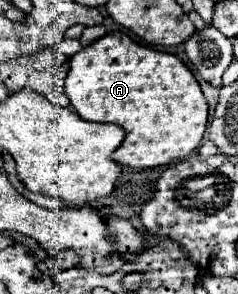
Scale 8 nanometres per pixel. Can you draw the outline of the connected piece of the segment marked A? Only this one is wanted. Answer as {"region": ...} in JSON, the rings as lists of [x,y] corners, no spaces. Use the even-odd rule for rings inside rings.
{"region":[[[125,33],[105,35],[75,53],[69,61],[65,91],[73,109],[85,121],[117,123],[125,129],[125,141],[121,143],[119,151],[113,153],[113,161],[119,165],[149,169],[181,161],[199,147],[207,127],[207,101],[189,67],[179,57],[139,45]]]}

